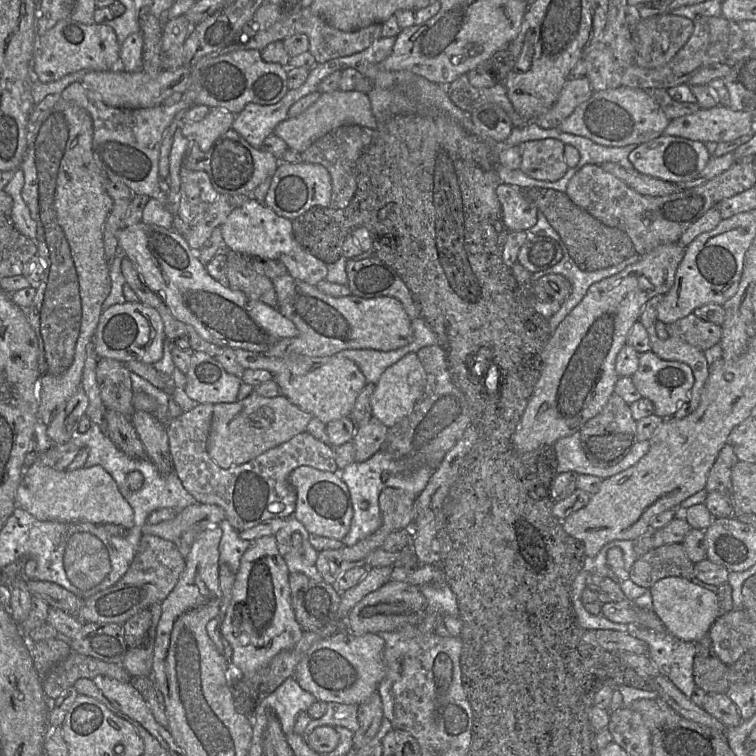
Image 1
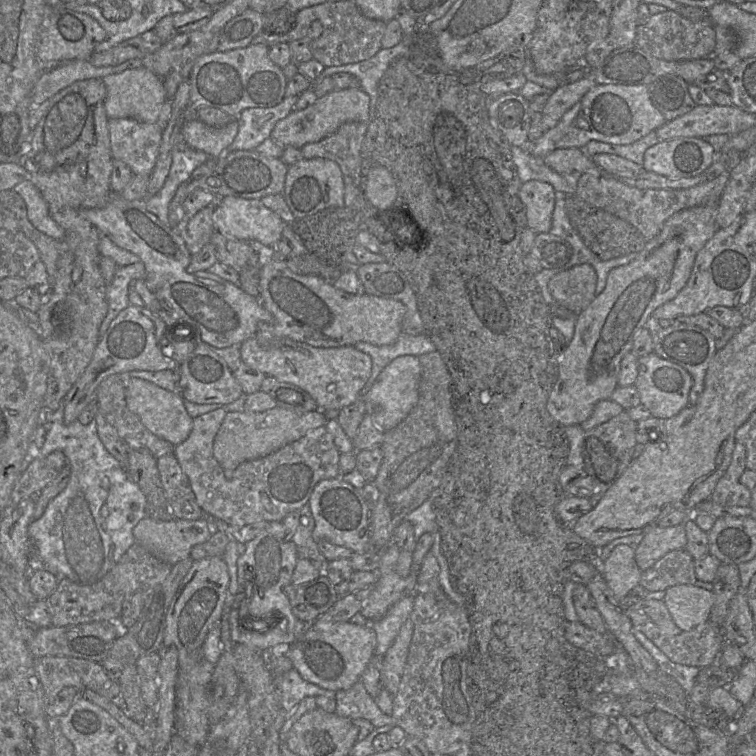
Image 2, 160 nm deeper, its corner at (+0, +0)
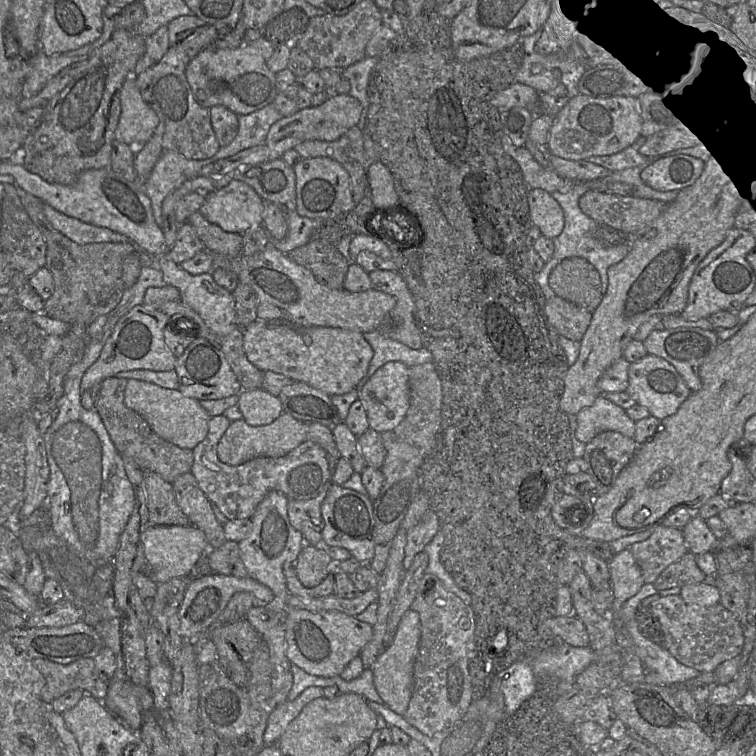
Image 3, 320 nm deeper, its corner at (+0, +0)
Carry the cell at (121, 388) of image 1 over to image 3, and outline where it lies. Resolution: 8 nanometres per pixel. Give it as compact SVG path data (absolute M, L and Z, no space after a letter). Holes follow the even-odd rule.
M119 377L104 379L101 382L101 389L94 409L99 413L112 442L122 456L132 459L142 471L157 473L172 484L178 476L191 472L194 461L193 451L182 449L161 438L140 414L125 406L127 381L127 379Z

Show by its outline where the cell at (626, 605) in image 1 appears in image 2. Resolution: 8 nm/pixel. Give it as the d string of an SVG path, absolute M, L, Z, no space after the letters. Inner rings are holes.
M642 599L629 607L625 613L630 618L633 627L643 632L671 661L700 669L717 663L724 646L724 635L722 628L710 620L692 630L681 630L674 623L664 601L659 600Z

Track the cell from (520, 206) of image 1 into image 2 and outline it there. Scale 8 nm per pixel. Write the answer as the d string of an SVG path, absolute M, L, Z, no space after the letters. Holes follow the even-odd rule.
M528 181L522 183L519 198L525 207L527 228L536 234L548 233L556 204L556 192L553 187L540 181Z

